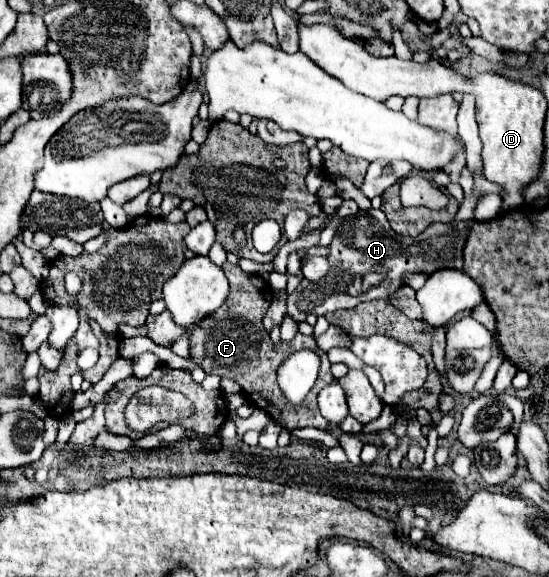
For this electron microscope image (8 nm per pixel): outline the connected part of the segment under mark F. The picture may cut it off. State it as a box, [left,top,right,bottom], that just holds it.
[190,262,334,432]

